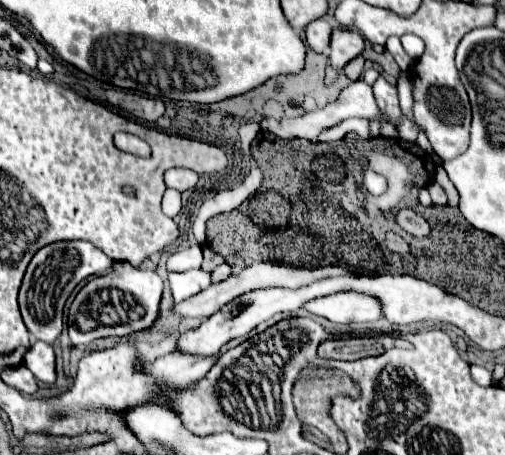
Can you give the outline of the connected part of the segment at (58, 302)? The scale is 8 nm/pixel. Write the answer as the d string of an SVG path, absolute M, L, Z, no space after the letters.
M56 241L42 247L32 257L18 295L20 313L28 331L36 339L52 345L60 337L62 309L68 295L74 291L74 287L90 275L96 275L96 277L104 275L112 265L114 261L108 255L104 255L100 249L96 249L92 243L86 243L86 241Z

